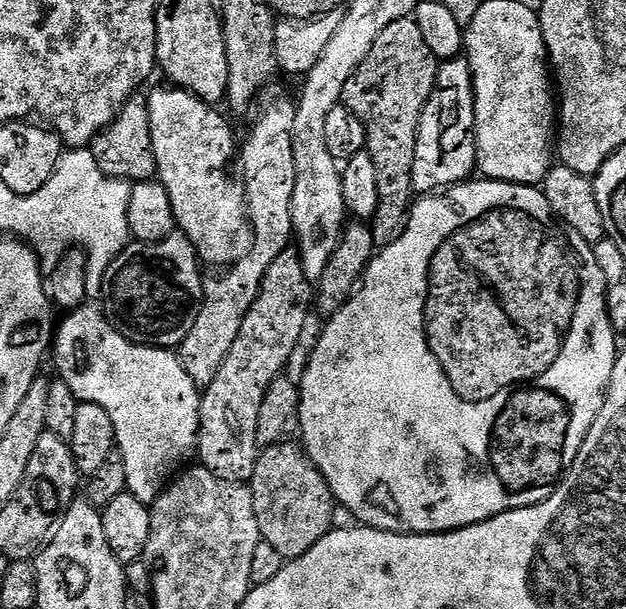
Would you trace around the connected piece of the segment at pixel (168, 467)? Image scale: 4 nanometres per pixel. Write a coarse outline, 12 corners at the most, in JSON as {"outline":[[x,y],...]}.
{"outline":[[102,308],[53,333],[58,376],[113,419],[148,507],[199,448],[200,386]]}

